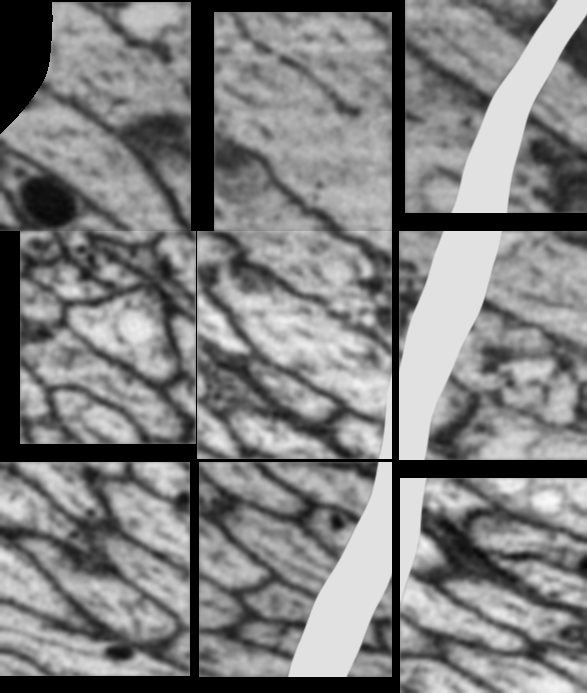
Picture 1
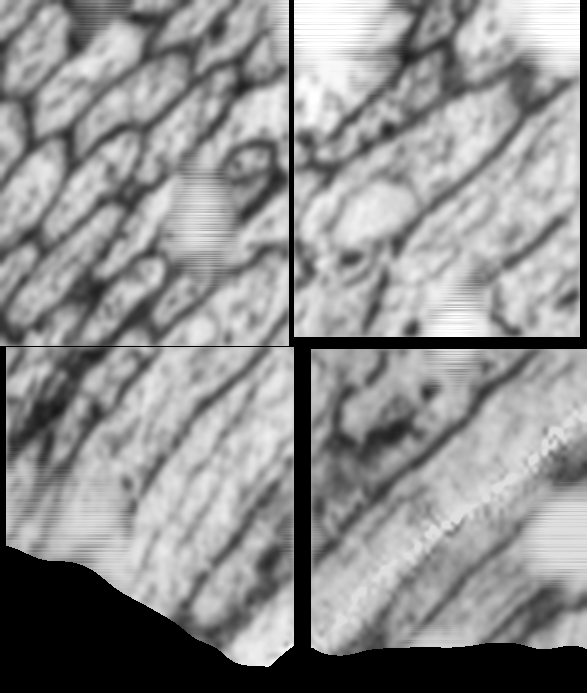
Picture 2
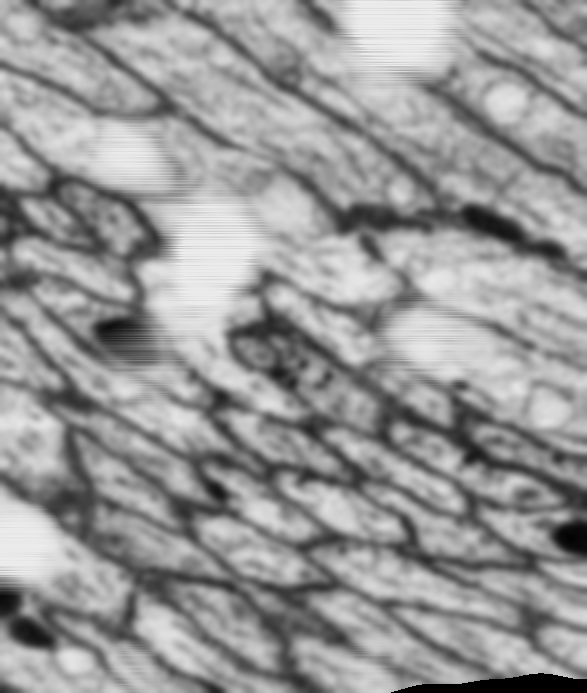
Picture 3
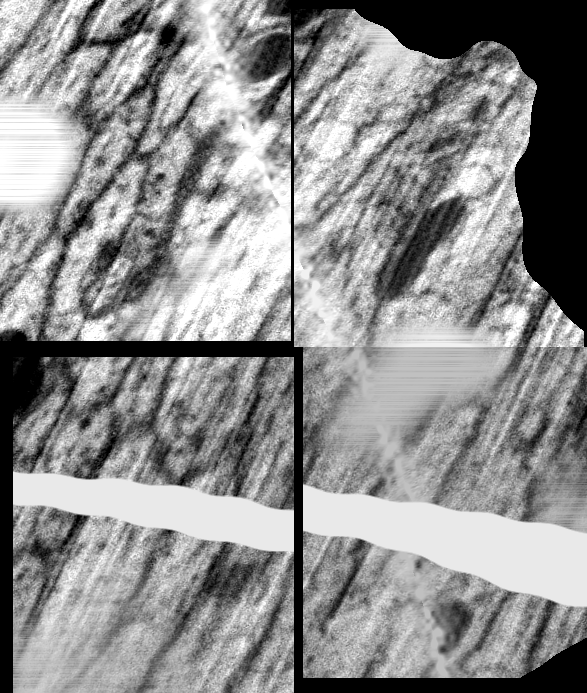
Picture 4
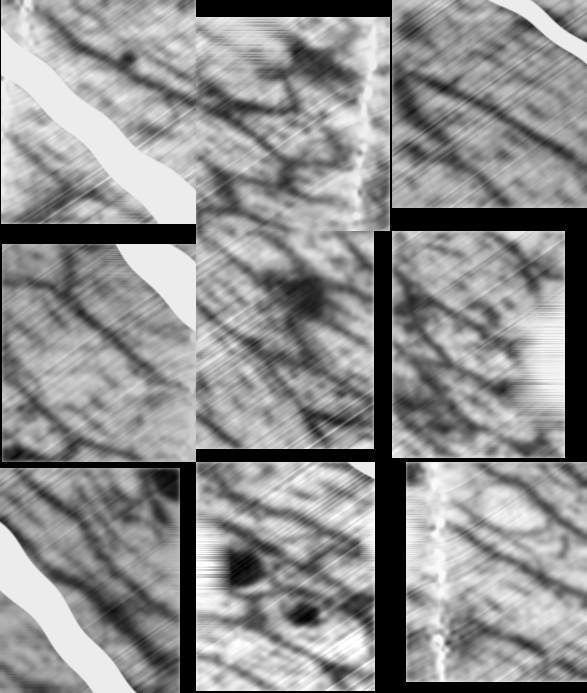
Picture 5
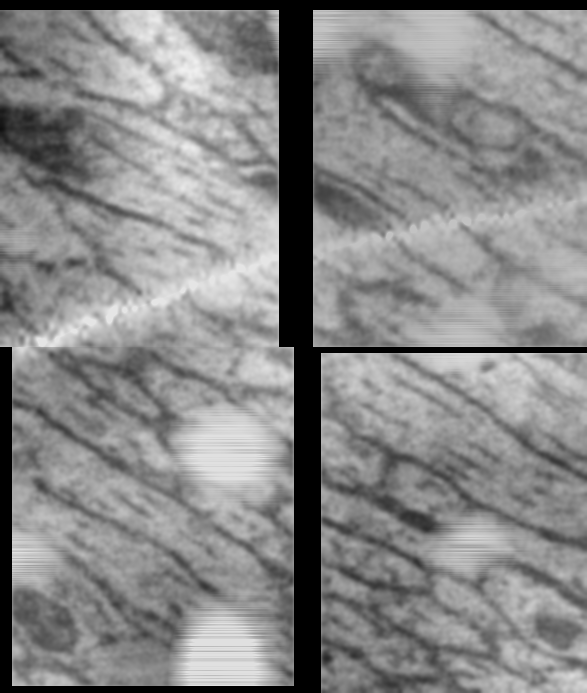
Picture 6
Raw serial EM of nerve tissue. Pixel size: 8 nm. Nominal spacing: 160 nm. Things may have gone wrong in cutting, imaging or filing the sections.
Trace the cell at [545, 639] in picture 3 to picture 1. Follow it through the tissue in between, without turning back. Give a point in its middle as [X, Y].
[439, 683]

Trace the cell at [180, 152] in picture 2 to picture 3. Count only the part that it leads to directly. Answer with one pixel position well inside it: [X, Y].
[279, 445]

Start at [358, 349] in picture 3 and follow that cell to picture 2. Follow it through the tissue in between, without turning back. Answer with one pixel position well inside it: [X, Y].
[273, 221]

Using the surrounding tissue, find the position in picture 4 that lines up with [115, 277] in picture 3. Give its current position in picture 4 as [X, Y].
[34, 447]

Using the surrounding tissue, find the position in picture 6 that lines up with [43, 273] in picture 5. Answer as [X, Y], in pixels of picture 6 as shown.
[318, 316]

